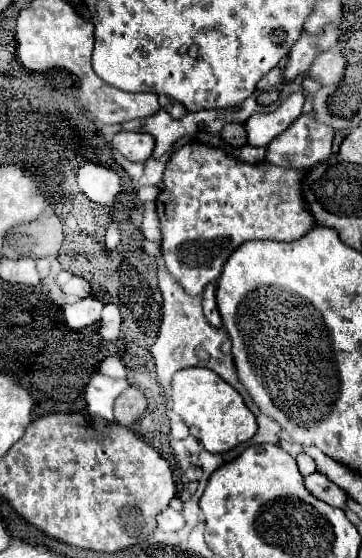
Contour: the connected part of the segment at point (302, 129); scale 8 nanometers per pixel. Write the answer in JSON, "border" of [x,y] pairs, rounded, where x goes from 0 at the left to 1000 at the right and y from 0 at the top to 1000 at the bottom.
{"border":[[[867,199],[834,203],[735,263],[735,289],[812,303],[856,303],[917,274],[923,231],[878,220]]]}

